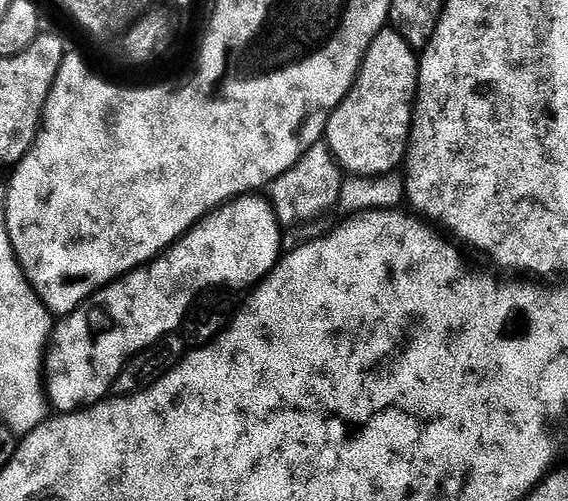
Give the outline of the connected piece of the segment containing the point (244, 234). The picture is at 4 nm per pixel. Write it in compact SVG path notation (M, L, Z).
M252 193L244 195L238 199L230 200L223 204L222 207L211 212L205 219L200 219L187 234L181 236L176 243L172 243L162 255L155 256L150 263L138 267L136 271L132 271L129 275L124 275L123 278L115 280L114 283L107 287L100 287L95 294L88 297L76 311L69 312L68 315L62 316L54 324L49 340L49 346L45 352L45 390L50 403L56 412L66 413L68 411L82 411L85 407L94 407L95 404L103 402L112 394L115 380L123 372L123 367L130 360L134 359L141 351L147 350L149 347L156 346L160 341L166 340L170 331L175 331L183 323L183 318L188 318L191 310L191 302L195 296L208 289L228 289L227 287L247 287L261 282L281 258L281 250L279 251L279 229L281 222L275 214L275 210L271 203L266 198L258 199L258 194Z

